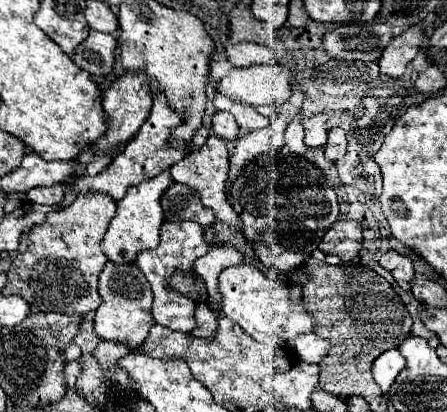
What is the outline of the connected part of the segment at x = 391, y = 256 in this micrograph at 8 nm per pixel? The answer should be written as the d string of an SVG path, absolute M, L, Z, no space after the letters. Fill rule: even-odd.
M387 251L385 255L381 255L379 265L395 277L395 281L401 289L405 289L405 291L411 289L411 279L413 279L415 271L413 271L413 263L407 255L401 255L397 251Z

